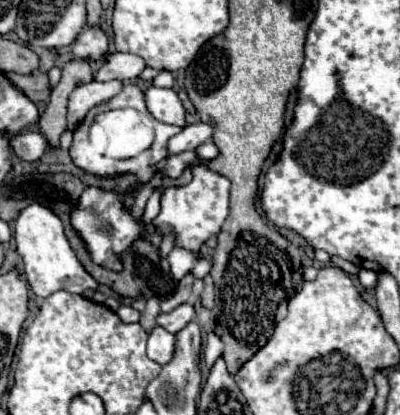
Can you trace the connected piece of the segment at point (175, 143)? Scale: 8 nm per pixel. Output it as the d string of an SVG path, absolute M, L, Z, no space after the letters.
M189 123L185 125L179 135L173 135L169 139L169 153L181 153L181 151L193 151L203 141L211 139L213 127L209 123Z

